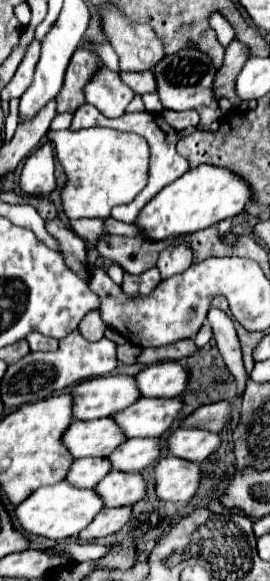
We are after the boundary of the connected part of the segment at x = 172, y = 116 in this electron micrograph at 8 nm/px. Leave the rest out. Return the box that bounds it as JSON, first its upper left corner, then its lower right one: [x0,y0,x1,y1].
[161,110,199,130]

